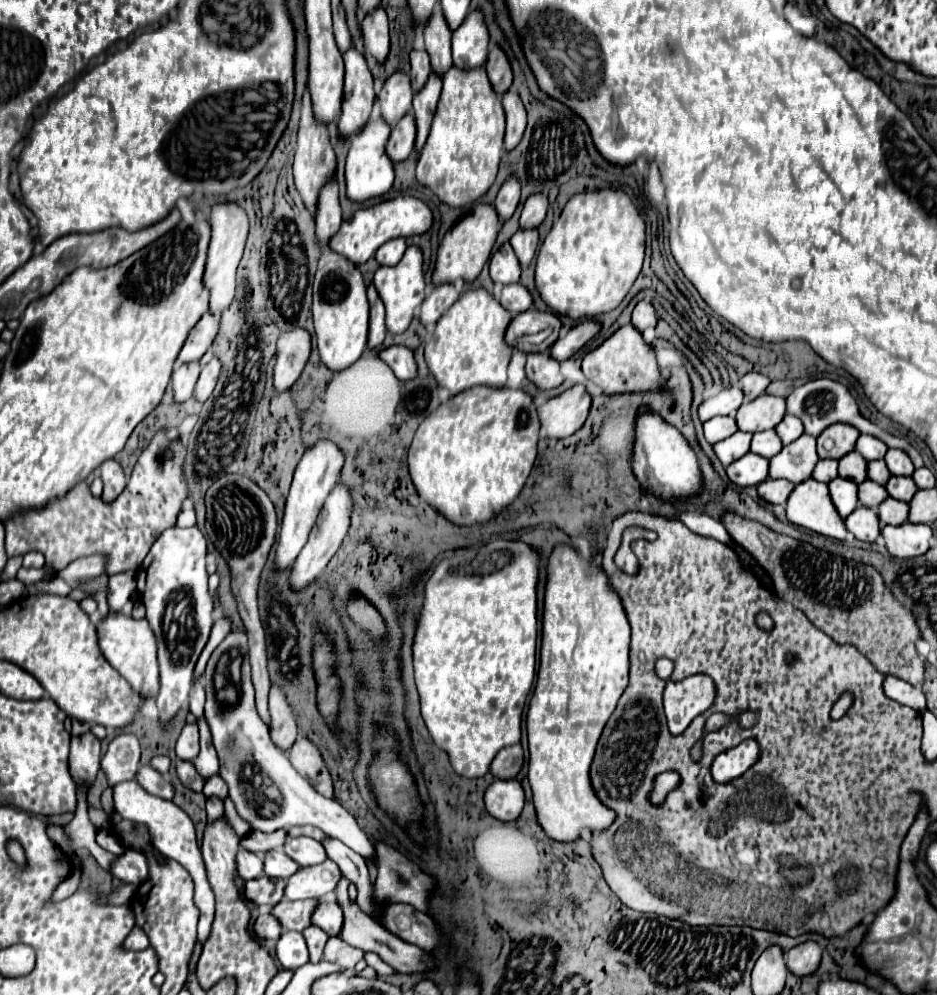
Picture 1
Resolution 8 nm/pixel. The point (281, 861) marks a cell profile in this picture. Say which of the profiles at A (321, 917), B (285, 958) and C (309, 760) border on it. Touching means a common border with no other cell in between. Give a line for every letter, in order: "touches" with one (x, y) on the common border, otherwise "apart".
A: apart
B: apart
C: apart

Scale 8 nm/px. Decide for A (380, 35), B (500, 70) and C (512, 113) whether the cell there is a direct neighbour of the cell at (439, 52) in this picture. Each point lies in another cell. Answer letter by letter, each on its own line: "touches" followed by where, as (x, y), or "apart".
A: apart
B: apart
C: apart

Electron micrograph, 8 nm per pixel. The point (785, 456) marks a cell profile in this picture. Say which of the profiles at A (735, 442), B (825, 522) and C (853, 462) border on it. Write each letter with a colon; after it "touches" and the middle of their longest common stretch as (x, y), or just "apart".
A: apart
B: touches (802, 480)
C: apart

